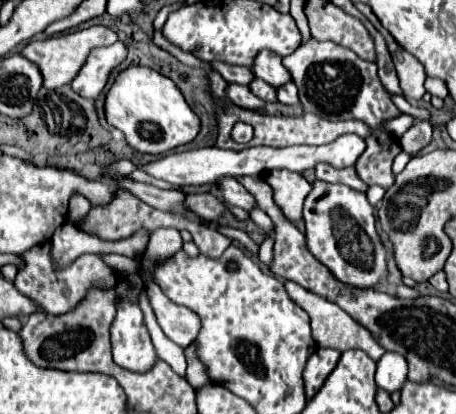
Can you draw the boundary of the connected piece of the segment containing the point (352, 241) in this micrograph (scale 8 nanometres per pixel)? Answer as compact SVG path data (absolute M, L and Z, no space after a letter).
M315 180L311 192L305 198L303 220L307 226L305 238L311 254L323 262L337 280L357 286L373 288L381 278L385 278L385 250L375 228L373 206L367 202L365 192L347 188L345 184L329 184Z

